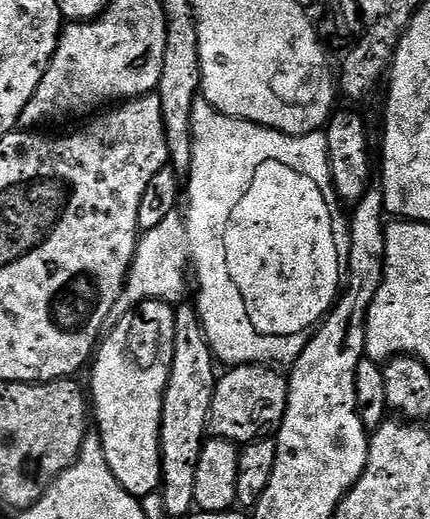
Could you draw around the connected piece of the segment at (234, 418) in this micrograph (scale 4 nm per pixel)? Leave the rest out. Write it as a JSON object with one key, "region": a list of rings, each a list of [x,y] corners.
{"region":[[[250,364],[247,366],[234,366],[226,369],[224,373],[217,379],[217,387],[215,388],[215,396],[213,397],[213,403],[211,404],[211,412],[209,413],[209,430],[211,431],[212,437],[214,438],[226,438],[232,442],[238,444],[244,444],[247,442],[255,442],[258,438],[262,437],[266,432],[276,431],[277,427],[280,426],[283,416],[287,412],[287,396],[289,395],[289,380],[288,377],[283,373],[280,374],[280,369],[274,368],[269,364]]]}

